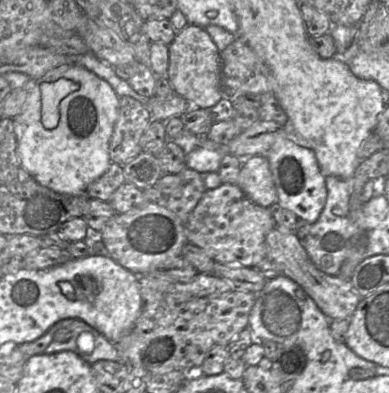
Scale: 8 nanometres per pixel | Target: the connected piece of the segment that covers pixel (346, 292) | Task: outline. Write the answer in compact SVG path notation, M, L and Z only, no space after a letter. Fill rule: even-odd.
M275 227L266 237L266 252L266 259L274 262L282 274L296 282L330 320L350 319L361 297L355 292L350 280L328 275L318 269L294 232L283 233Z

